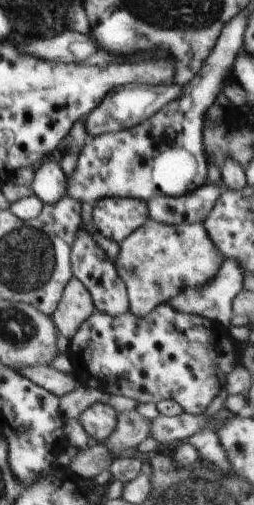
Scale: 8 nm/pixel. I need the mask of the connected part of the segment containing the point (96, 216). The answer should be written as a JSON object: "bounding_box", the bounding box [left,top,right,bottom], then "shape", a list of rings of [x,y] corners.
{"bounding_box":[93,198,149,243],"shape":[[[101,198],[94,203],[93,223],[107,239],[120,243],[149,219],[147,201],[135,198]]]}

